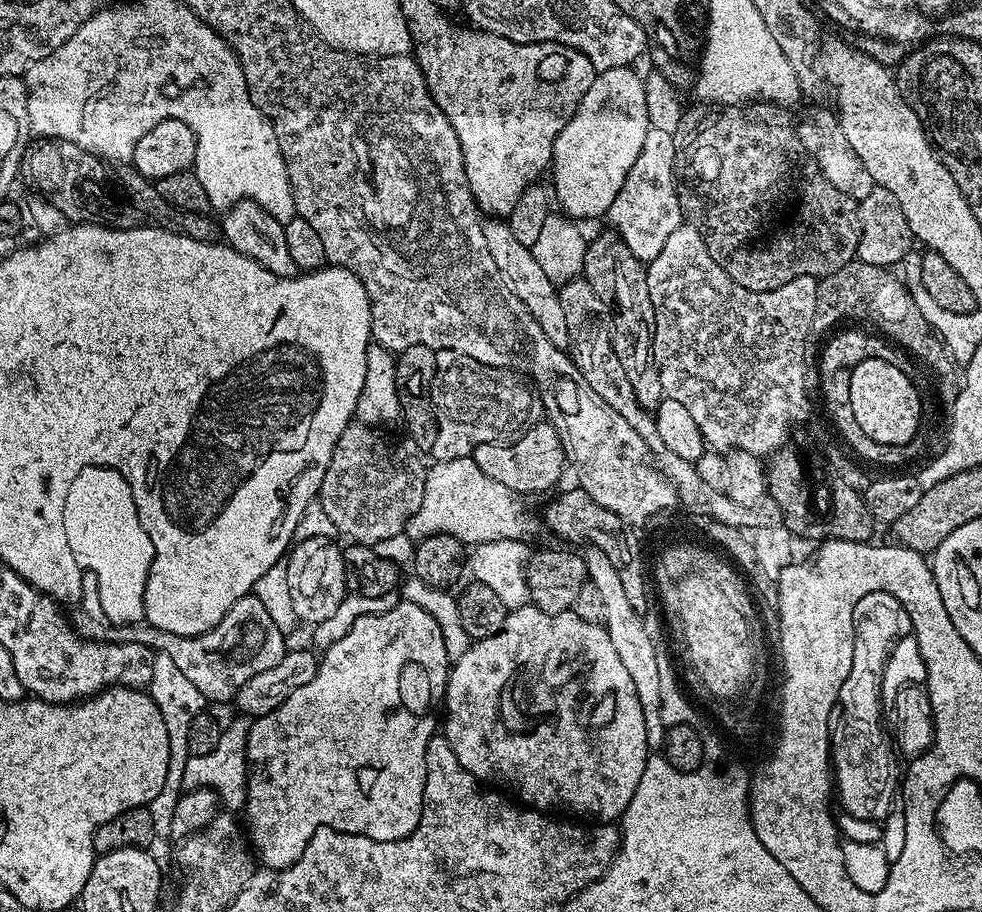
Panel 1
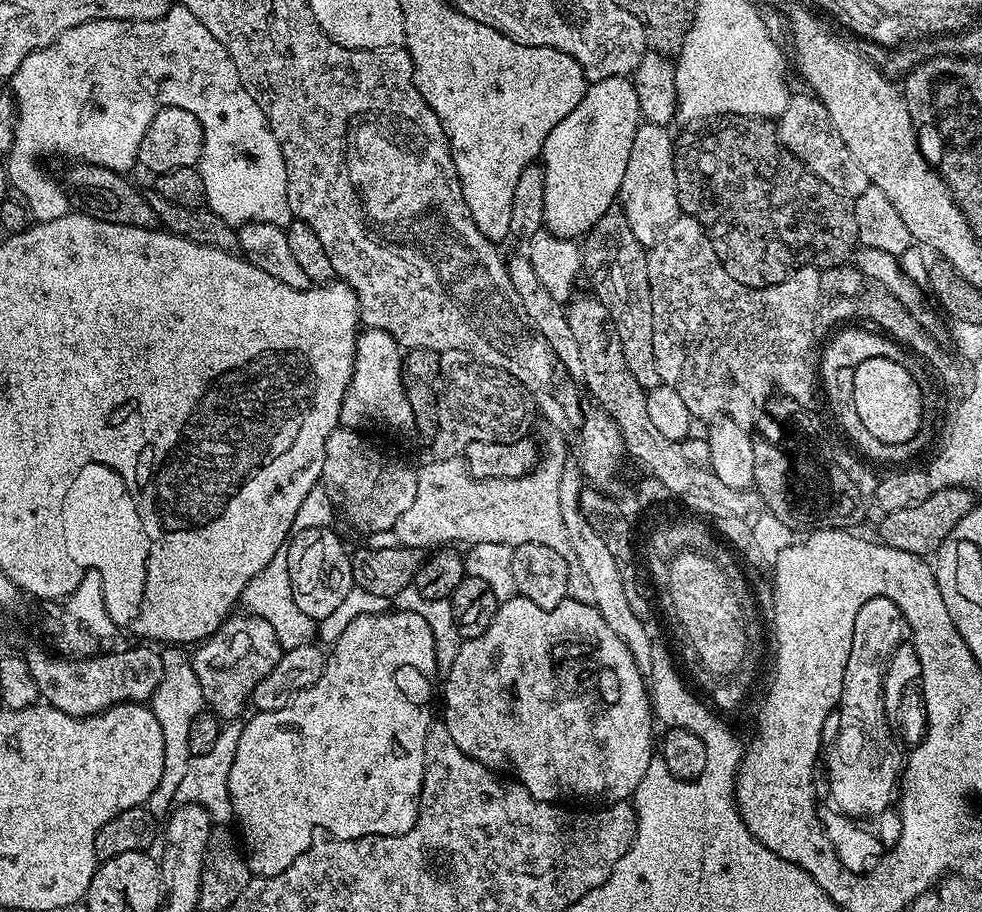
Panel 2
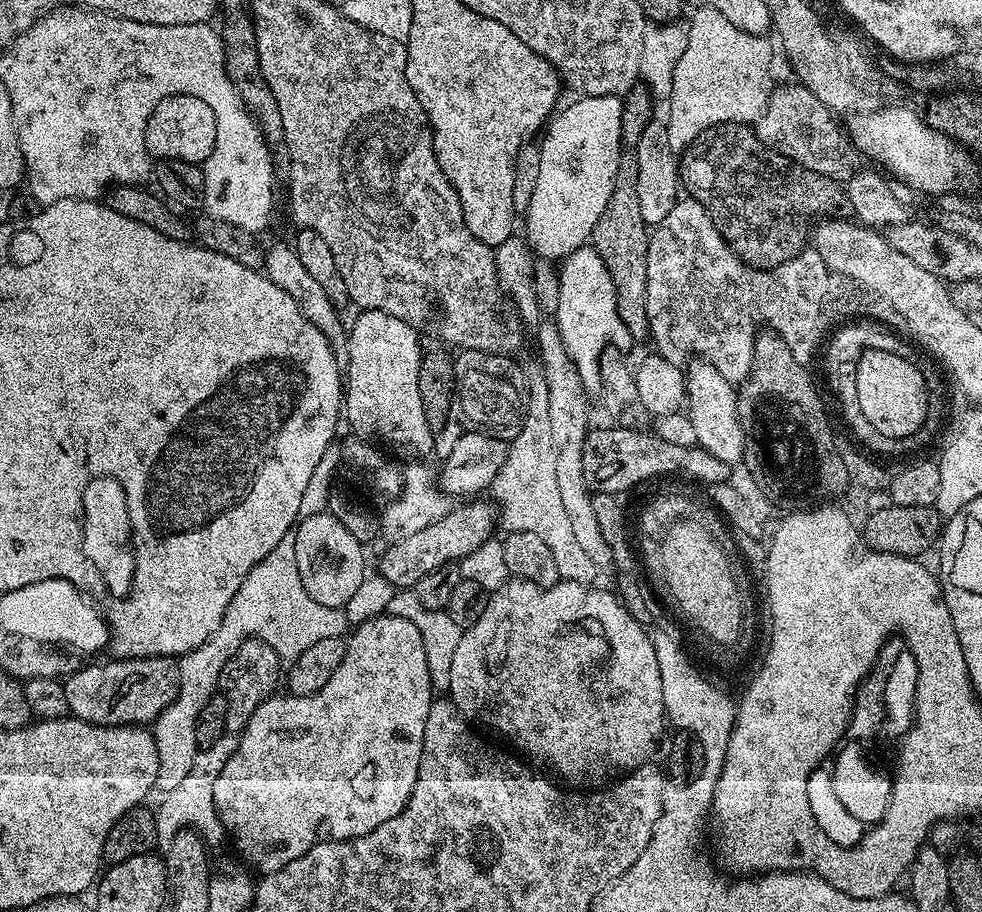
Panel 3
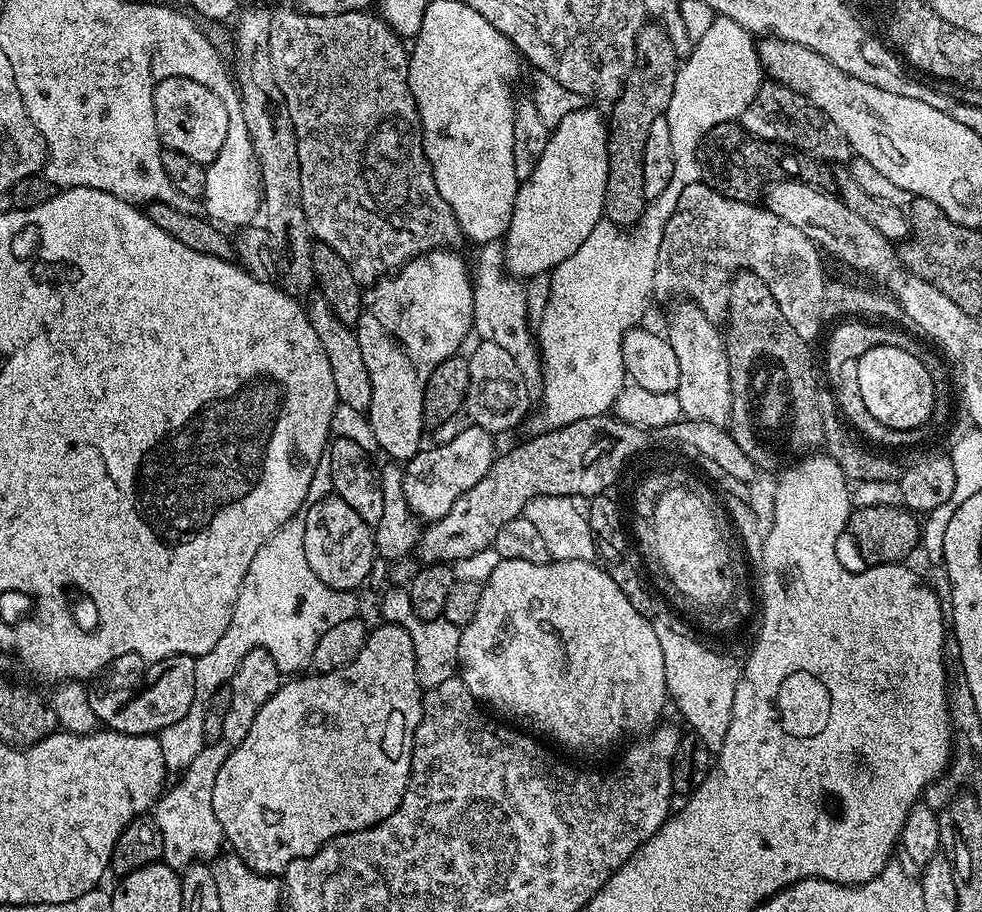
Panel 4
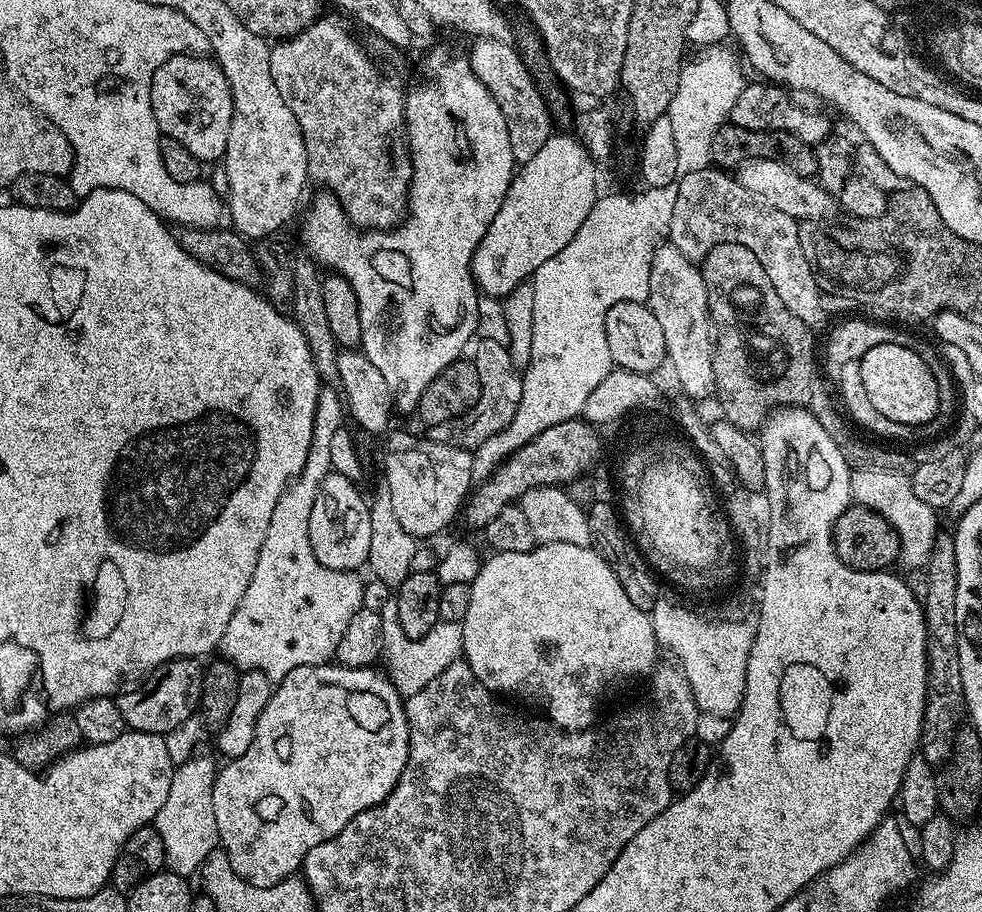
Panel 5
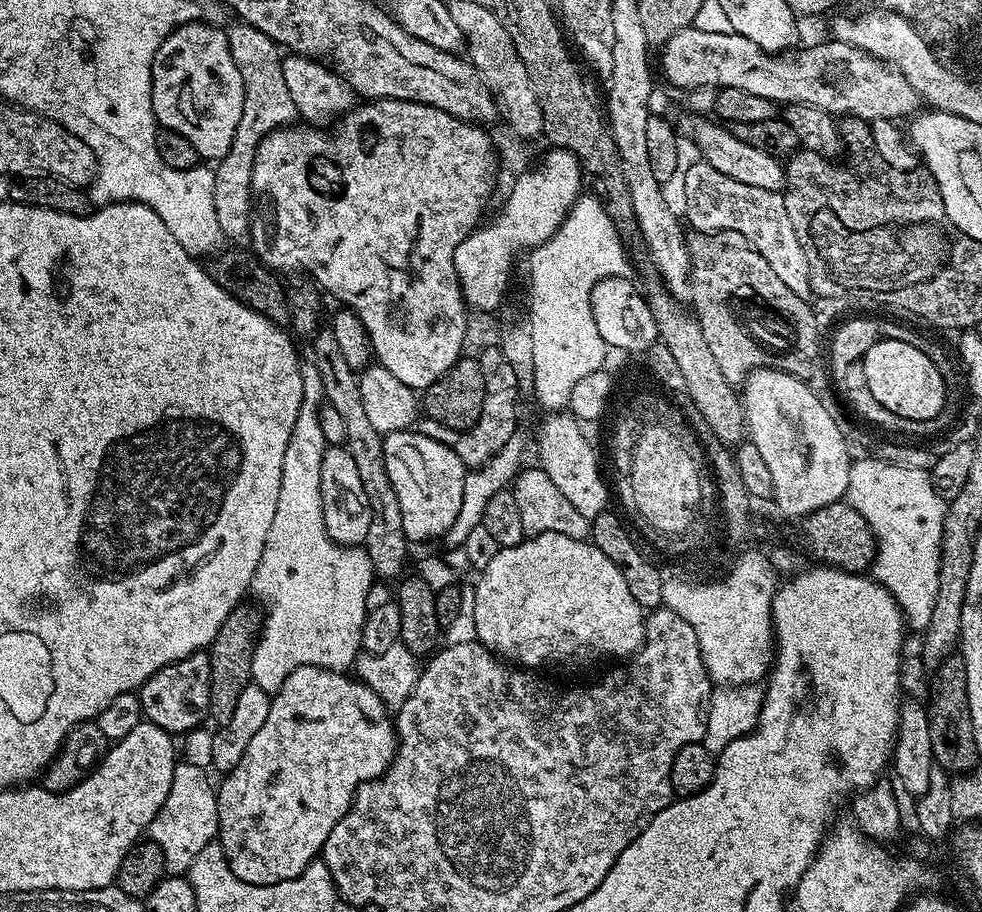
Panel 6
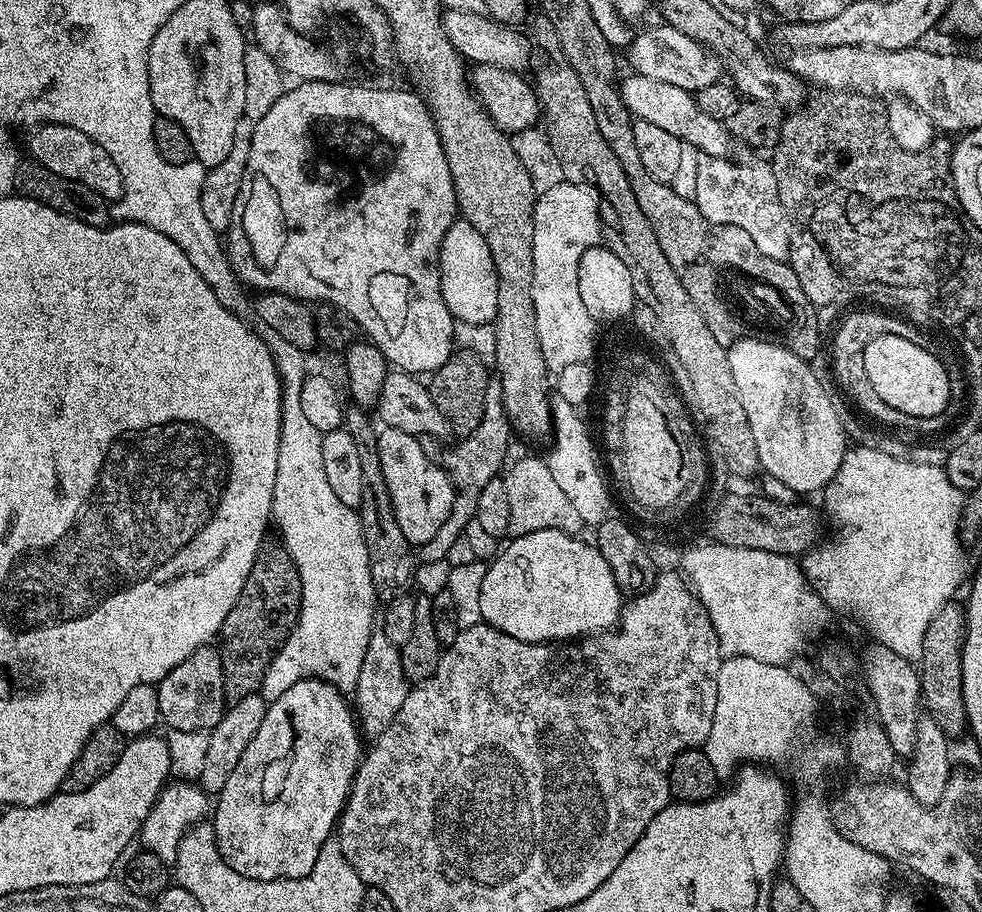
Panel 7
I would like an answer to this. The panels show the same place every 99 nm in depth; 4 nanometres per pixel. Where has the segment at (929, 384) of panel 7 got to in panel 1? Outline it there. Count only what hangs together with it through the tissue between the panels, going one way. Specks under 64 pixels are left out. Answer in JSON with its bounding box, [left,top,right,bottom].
[850,358,922,443]

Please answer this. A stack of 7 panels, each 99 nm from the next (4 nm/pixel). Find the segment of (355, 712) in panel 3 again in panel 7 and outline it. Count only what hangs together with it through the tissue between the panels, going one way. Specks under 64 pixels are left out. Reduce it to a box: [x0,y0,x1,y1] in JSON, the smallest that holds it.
[210,678,362,880]

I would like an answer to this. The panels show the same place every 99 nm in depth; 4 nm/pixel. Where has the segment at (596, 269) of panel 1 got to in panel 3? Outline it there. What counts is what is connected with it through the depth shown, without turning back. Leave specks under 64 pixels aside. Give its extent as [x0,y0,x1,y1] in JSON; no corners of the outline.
[591,86,654,341]

